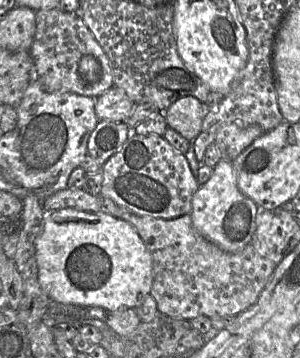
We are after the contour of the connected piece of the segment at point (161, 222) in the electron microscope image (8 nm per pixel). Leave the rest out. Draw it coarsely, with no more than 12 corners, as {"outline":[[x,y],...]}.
{"outline":[[82,187],[45,198],[132,224],[152,257],[159,313],[237,316],[277,266],[221,250],[190,213],[138,216]]}

